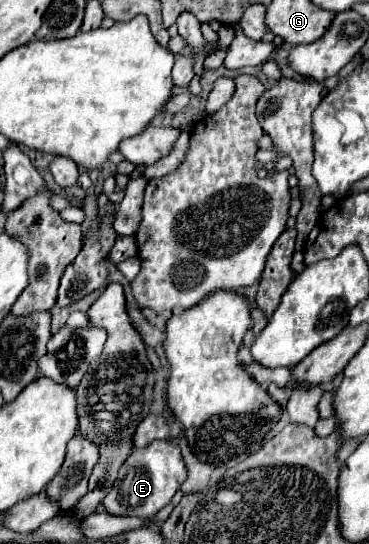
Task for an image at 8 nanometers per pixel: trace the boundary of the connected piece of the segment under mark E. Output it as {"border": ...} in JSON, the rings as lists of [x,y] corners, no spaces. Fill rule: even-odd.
{"border":[[[166,439],[152,441],[142,449],[134,449],[128,455],[128,459],[120,465],[114,489],[108,491],[102,505],[112,515],[130,515],[130,517],[148,519],[170,503],[170,499],[180,489],[184,479],[186,479],[186,465],[182,461],[178,445]]]}

